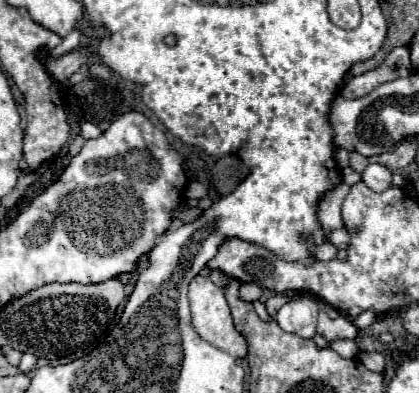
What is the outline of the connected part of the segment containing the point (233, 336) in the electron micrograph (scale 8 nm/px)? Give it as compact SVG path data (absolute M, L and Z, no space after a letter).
M197 275L189 285L189 301L191 301L191 315L193 315L193 327L195 331L213 347L233 355L233 357L245 357L247 355L247 341L245 337L235 329L231 309L227 305L227 299L223 295L223 289L217 287L209 277Z

